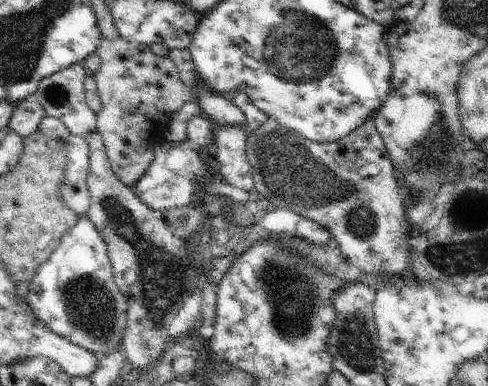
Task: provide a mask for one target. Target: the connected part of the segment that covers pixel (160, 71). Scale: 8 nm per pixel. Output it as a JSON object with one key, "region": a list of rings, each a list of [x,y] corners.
{"region":[[[120,36],[118,40],[112,40],[112,42],[102,37],[102,44],[98,46],[96,54],[100,57],[101,62],[100,69],[92,73],[101,100],[100,112],[96,113],[97,128],[102,134],[106,156],[110,159],[112,172],[124,186],[133,189],[154,162],[153,150],[158,143],[165,140],[164,133],[171,116],[182,110],[182,106],[185,104],[195,101],[197,94],[180,80],[178,68],[168,55],[160,58],[146,44],[136,46]]]}

